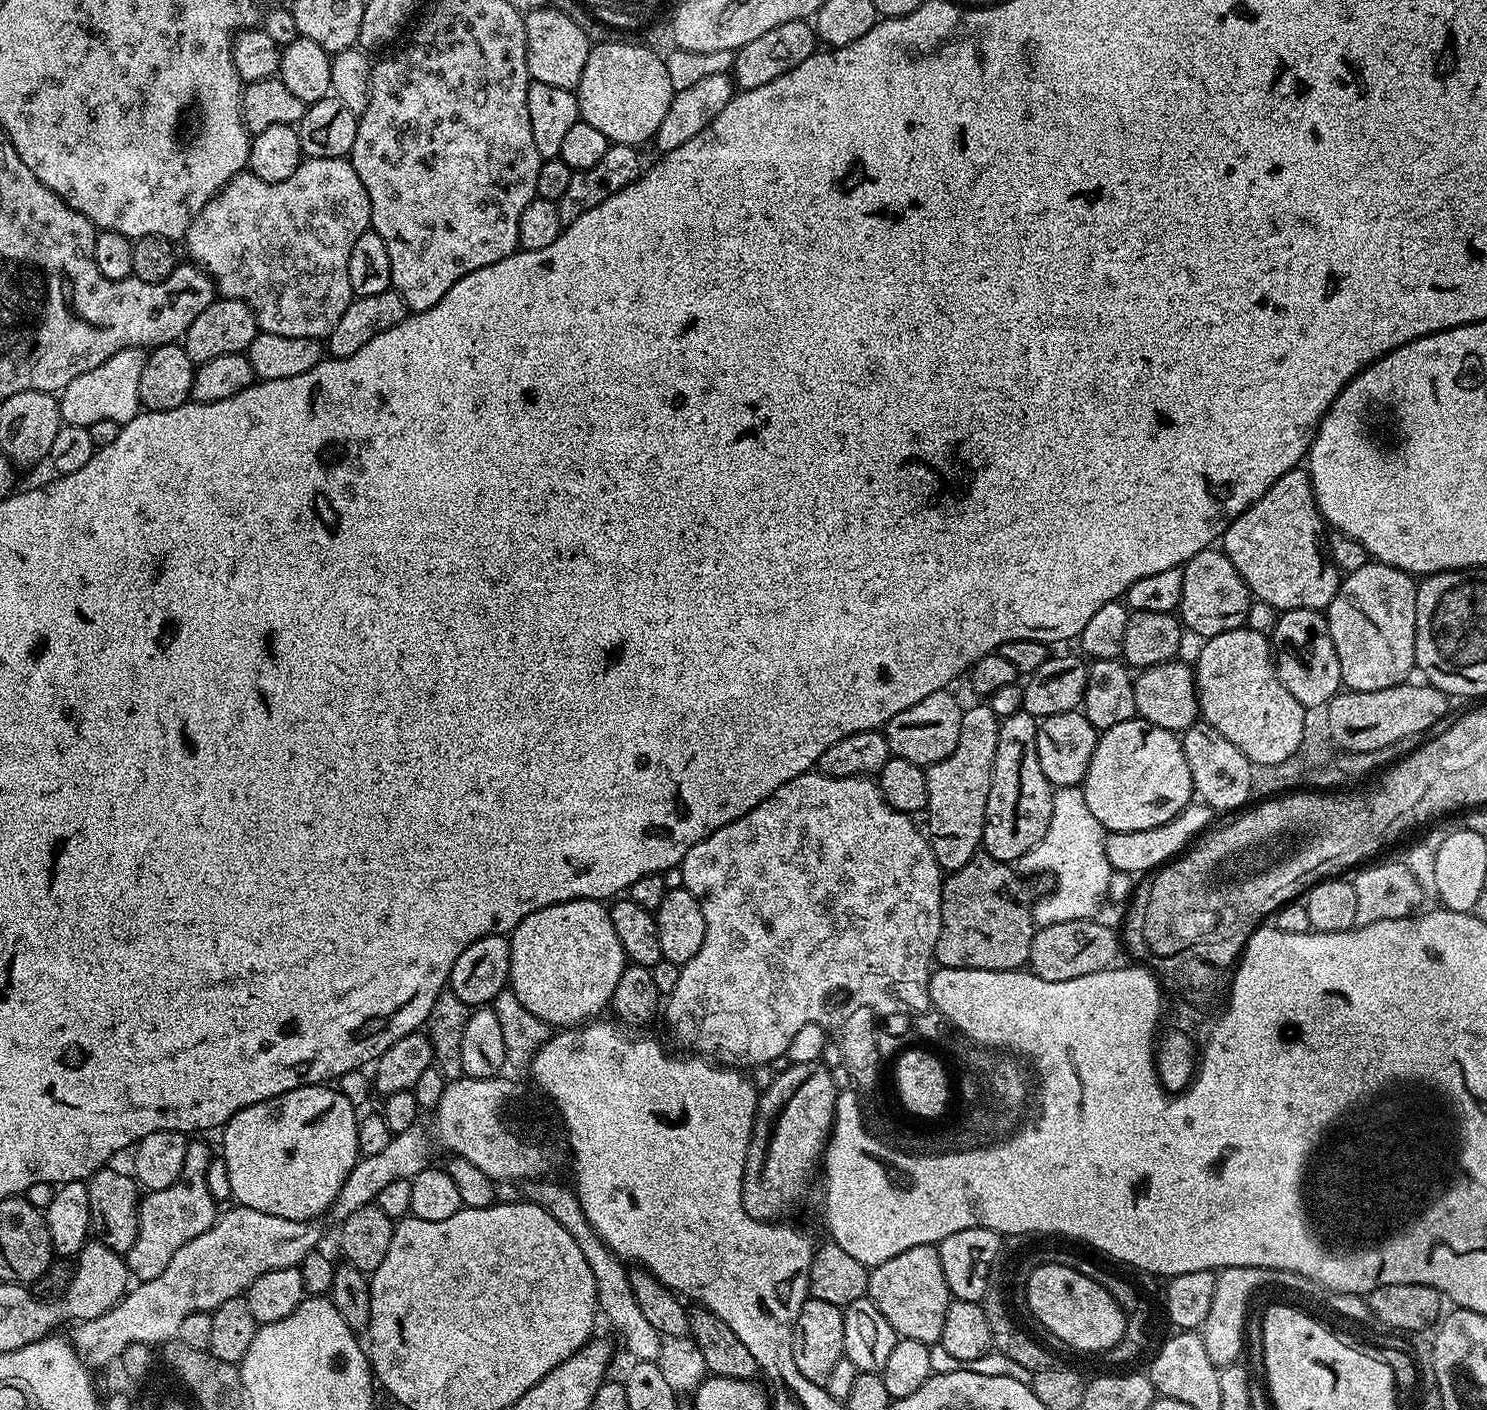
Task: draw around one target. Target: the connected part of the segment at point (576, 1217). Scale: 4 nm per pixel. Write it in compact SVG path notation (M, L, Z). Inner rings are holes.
M526 1182L520 1184L518 1190L524 1195L521 1197L527 1203L542 1206L542 1210L546 1210L553 1216L567 1230L570 1238L574 1238L574 1242L578 1242L578 1247L582 1250L586 1263L590 1265L590 1271L594 1273L596 1303L599 1311L602 1313L603 1319L605 1316L612 1323L612 1328L620 1335L625 1350L632 1355L631 1359L633 1361L650 1360L656 1362L662 1343L660 1332L654 1330L654 1326L650 1326L649 1320L642 1315L642 1309L638 1306L638 1298L634 1298L634 1290L630 1290L629 1269L626 1267L625 1261L621 1260L619 1256L615 1256L590 1226L575 1191L555 1187L552 1182L551 1184Z

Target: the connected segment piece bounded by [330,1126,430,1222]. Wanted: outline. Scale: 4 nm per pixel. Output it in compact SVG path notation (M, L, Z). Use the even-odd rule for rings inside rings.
M417 1126L405 1132L395 1133L390 1146L386 1146L386 1150L382 1150L382 1154L370 1154L357 1159L355 1166L346 1178L346 1182L342 1182L340 1192L336 1196L336 1202L330 1209L330 1216L333 1216L336 1222L344 1221L347 1216L354 1214L354 1210L362 1210L366 1205L373 1203L378 1190L383 1190L389 1182L411 1181L423 1168L429 1167L428 1136L422 1128Z

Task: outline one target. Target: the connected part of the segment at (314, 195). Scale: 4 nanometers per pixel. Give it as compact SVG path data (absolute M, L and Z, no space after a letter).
M304 158L301 159L298 170L290 174L282 182L262 182L251 170L239 172L234 179L227 184L222 191L211 196L202 206L202 210L194 218L194 222L188 228L188 233L183 236L183 243L188 243L188 252L191 263L197 268L204 269L208 277L216 284L216 291L223 299L241 300L250 306L250 310L256 316L256 324L261 332L270 334L282 334L286 338L314 338L320 340L327 338L338 326L338 318L346 314L346 306L352 301L352 287L350 286L350 274L348 263L350 262L350 250L354 250L354 242L362 233L369 231L372 223L372 211L370 210L370 198L366 194L366 186L362 186L362 178L354 170L351 159L348 158Z

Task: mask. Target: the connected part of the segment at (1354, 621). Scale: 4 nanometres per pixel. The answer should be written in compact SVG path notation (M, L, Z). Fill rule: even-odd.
M1370 562L1362 570L1347 573L1341 579L1340 589L1328 603L1326 615L1330 638L1338 654L1340 682L1353 692L1386 690L1395 684L1405 683L1416 668L1416 585L1409 573L1394 566Z

